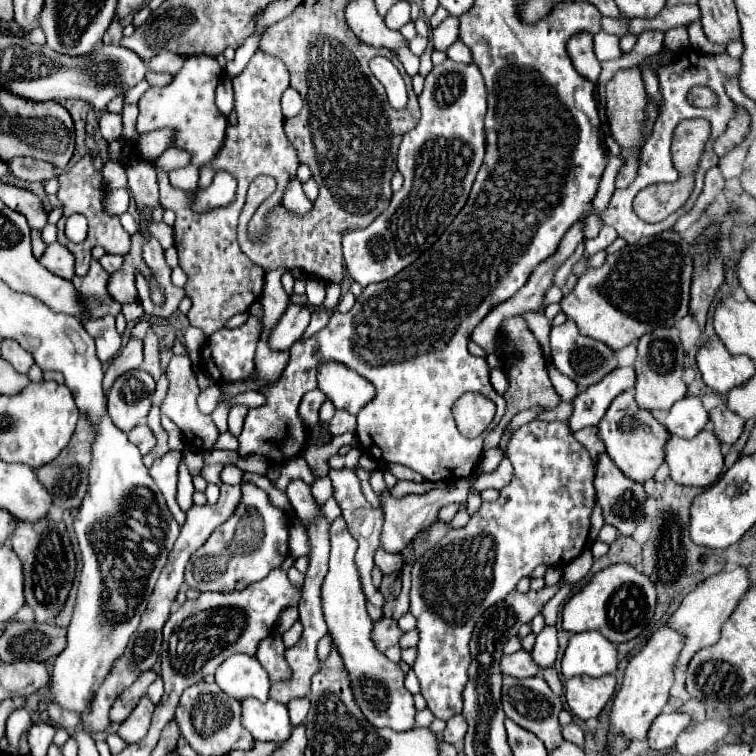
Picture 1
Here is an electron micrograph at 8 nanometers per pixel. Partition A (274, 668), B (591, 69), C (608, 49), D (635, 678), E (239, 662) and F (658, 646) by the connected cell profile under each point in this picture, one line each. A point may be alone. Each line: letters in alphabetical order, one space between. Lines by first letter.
A
B
C
D F
E

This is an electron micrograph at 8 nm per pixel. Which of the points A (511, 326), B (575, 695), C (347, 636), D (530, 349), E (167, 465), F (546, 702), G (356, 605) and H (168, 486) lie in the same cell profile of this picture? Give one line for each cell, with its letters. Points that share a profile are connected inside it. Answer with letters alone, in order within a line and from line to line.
A D
B
C G
E H
F

